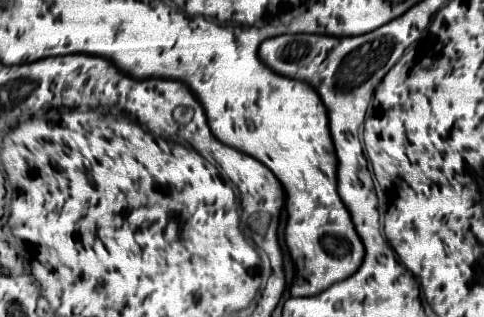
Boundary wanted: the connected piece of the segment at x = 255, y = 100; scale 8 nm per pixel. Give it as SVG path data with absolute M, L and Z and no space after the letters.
M257 48L257 60L253 62L253 66L249 66L249 76L247 76L247 82L249 82L249 88L247 90L235 90L235 92L239 92L239 94L235 94L239 100L225 100L225 102L201 102L201 106L203 106L203 110L205 110L205 116L207 116L207 122L209 122L209 128L211 128L211 132L215 134L215 138L217 140L221 140L223 144L227 144L227 146L231 146L231 148L235 148L235 150L239 150L239 152L243 152L243 154L249 154L249 156L253 156L255 160L259 160L261 164L265 164L273 174L275 174L275 178L281 182L281 186L283 186L283 190L285 190L285 208L287 208L287 226L285 226L285 244L287 244L287 250L289 250L289 256L291 256L291 260L293 260L293 264L297 266L297 274L295 274L295 278L293 278L293 284L291 284L291 288L289 288L289 294L291 296L315 296L315 294L321 294L323 290L327 290L331 284L335 284L335 282L339 282L339 280L345 280L345 278L349 278L351 274L355 274L357 272L357 268L361 266L361 262L363 262L363 256L365 256L365 250L363 250L363 244L361 244L361 238L357 236L357 232L355 232L355 226L353 226L353 222L351 222L351 216L349 216L349 212L347 212L347 208L343 206L343 202L341 202L341 198L339 198L339 194L337 194L337 158L335 158L335 148L333 148L333 142L331 142L331 134L329 134L329 122L327 122L327 110L325 110L325 106L323 106L323 102L317 98L317 92L313 92L309 86L305 86L303 82L293 82L293 80L289 80L289 78L281 78L279 74L273 74L271 70L258 57L258 49Z

